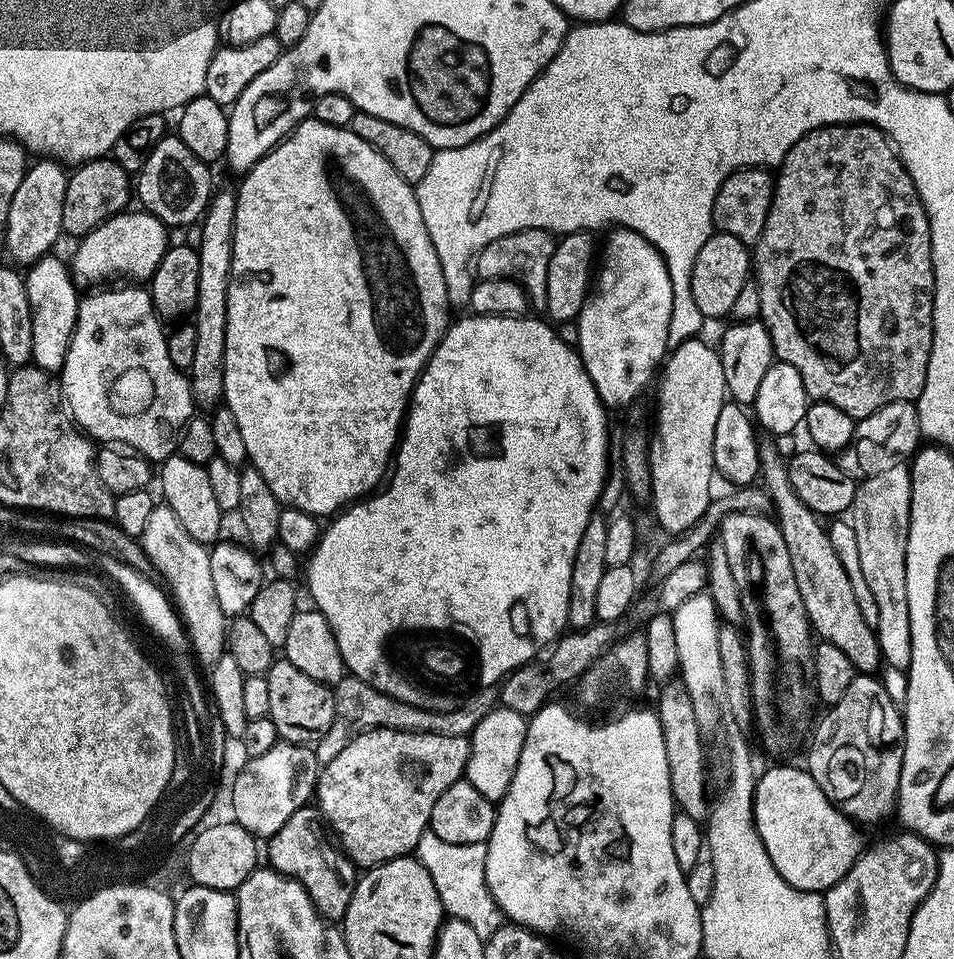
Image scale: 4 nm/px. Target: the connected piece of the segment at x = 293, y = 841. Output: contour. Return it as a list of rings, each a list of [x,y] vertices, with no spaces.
[[[305,806],[299,808],[267,841],[267,863],[281,872],[283,876],[294,879],[310,894],[314,906],[321,916],[332,922],[343,921],[350,906],[352,891],[356,888],[358,869],[343,851],[331,839],[327,840],[320,831],[325,831],[326,821],[320,814],[319,807]]]

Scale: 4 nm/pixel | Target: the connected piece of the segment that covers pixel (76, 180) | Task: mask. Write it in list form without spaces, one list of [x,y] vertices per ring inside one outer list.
[[[111,158],[88,160],[85,164],[73,167],[68,177],[66,194],[62,198],[62,226],[67,235],[82,238],[94,231],[111,216],[129,207],[128,199],[134,196],[134,180],[129,172]]]

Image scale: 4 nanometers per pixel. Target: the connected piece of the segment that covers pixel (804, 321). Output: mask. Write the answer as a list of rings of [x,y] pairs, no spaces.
[[[832,124],[830,127],[816,128],[814,131],[806,133],[802,138],[798,138],[798,142],[794,142],[794,146],[790,146],[786,158],[778,165],[778,171],[775,173],[770,210],[766,214],[762,234],[754,245],[754,279],[758,286],[758,294],[762,294],[759,319],[763,320],[764,325],[768,328],[775,359],[794,366],[794,370],[798,370],[798,374],[802,374],[802,386],[806,386],[808,395],[813,401],[838,406],[838,410],[846,410],[846,414],[850,414],[853,420],[859,422],[865,420],[870,414],[874,414],[874,410],[886,406],[890,402],[915,401],[916,397],[922,394],[926,382],[926,370],[930,362],[930,350],[932,349],[932,295],[936,289],[934,266],[932,265],[930,226],[928,225],[928,215],[924,209],[924,203],[921,202],[920,195],[916,193],[916,187],[910,178],[910,174],[905,170],[904,163],[900,161],[897,149],[893,147],[888,137],[880,129],[868,124]]]

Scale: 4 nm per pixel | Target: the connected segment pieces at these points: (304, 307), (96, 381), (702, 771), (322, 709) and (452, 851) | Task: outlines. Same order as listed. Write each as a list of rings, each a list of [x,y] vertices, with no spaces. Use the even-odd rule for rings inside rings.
[[[315,118],[301,120],[276,147],[243,173],[241,180],[244,181],[236,192],[234,258],[228,283],[223,403],[234,414],[238,430],[242,430],[251,467],[266,478],[266,486],[274,490],[274,498],[289,508],[306,510],[317,518],[328,518],[371,493],[377,487],[375,484],[380,479],[381,483],[389,471],[412,389],[450,324],[450,305],[442,266],[430,242],[426,222],[422,222],[415,187],[408,184],[406,178],[402,178],[402,174],[398,174],[398,170],[394,170],[394,166],[370,146],[370,142],[362,142],[351,127],[330,126]]]
[[[108,286],[105,292],[96,292],[100,290],[92,290],[87,297],[81,299],[78,306],[78,318],[76,319],[76,329],[72,335],[70,342],[70,350],[66,354],[66,362],[64,367],[58,373],[60,387],[62,389],[62,400],[66,405],[67,411],[70,413],[75,425],[81,432],[87,434],[96,442],[126,442],[130,446],[134,446],[136,450],[150,462],[163,462],[177,451],[180,443],[180,431],[184,428],[184,423],[194,415],[194,401],[192,399],[192,385],[189,377],[185,375],[181,369],[174,366],[174,362],[170,362],[170,354],[168,353],[168,337],[166,328],[163,328],[161,317],[157,315],[157,310],[152,304],[152,293],[147,287],[144,288],[112,288],[116,286]]]
[[[680,680],[668,682],[659,692],[661,694],[656,713],[662,726],[673,803],[679,811],[689,814],[694,821],[705,823],[710,811],[710,798],[706,796],[706,762],[702,746],[704,737],[695,717],[693,700]]]
[[[273,659],[266,673],[270,686],[270,710],[268,716],[278,730],[280,740],[290,744],[315,745],[330,729],[334,721],[335,694],[327,684],[310,678],[288,660]]]
[[[426,831],[418,838],[418,846],[414,853],[415,859],[430,874],[430,882],[434,882],[434,890],[438,890],[438,898],[442,902],[445,913],[451,919],[466,922],[478,934],[478,938],[487,940],[506,922],[498,902],[490,894],[490,886],[486,882],[487,843],[455,844],[442,842],[438,834]]]

